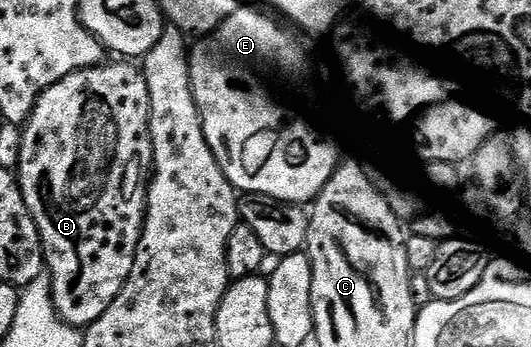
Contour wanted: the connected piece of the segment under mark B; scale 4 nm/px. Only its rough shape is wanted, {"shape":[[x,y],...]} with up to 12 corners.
{"shape":[[134,65],[37,100],[17,181],[51,304],[117,300],[145,209]]}

